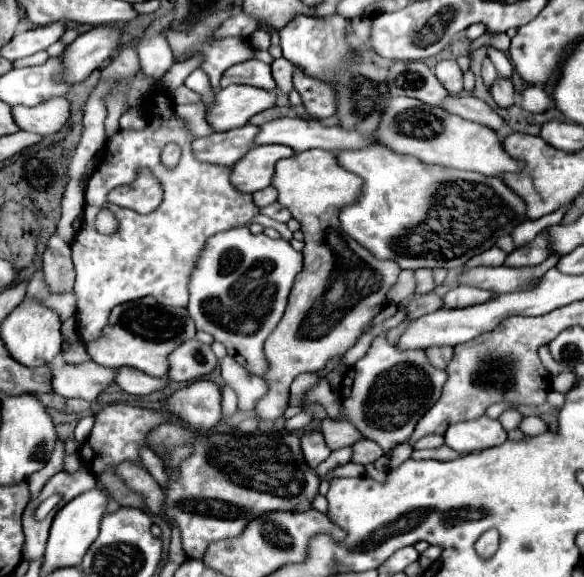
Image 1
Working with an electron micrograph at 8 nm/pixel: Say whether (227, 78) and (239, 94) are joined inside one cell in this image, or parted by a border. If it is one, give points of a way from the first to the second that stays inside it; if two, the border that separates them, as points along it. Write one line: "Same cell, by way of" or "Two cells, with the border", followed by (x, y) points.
Two cells, with the border (220, 87), (226, 88), (233, 84), (242, 84), (253, 85), (254, 87), (260, 87), (260, 89), (267, 89), (270, 91), (276, 89)

